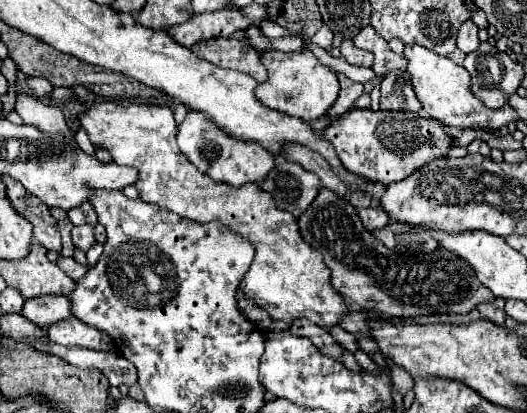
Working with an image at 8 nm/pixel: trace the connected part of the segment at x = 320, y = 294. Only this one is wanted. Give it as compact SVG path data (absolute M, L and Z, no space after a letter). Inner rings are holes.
M111 101L93 103L87 111L77 115L77 123L87 131L95 149L105 149L117 165L131 165L139 171L135 187L143 201L165 207L197 223L219 221L255 247L255 259L241 279L239 289L259 309L265 309L273 321L291 323L295 317L307 317L329 329L349 311L343 297L329 283L329 269L321 253L301 239L297 219L273 207L269 193L251 183L241 187L213 183L207 175L191 167L177 147L177 125L169 107L145 103L117 105Z

